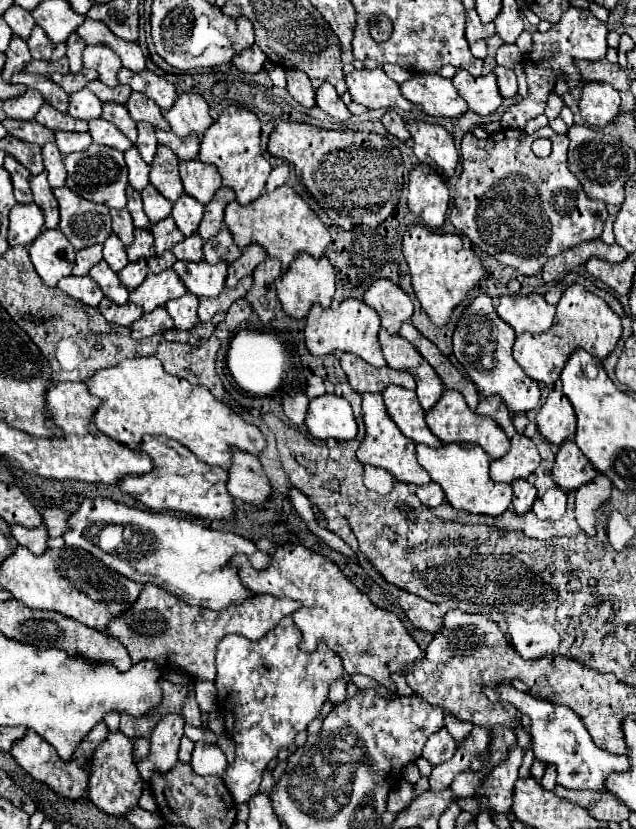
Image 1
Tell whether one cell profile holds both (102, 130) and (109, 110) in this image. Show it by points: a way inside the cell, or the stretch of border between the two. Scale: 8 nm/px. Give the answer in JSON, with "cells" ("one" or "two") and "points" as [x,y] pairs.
{"cells":"two","points":[[102,117],[112,122],[134,143]]}

